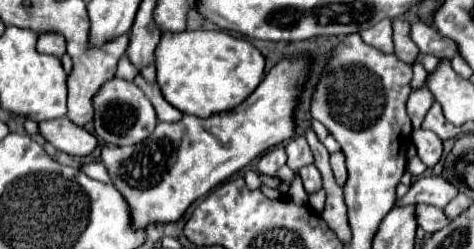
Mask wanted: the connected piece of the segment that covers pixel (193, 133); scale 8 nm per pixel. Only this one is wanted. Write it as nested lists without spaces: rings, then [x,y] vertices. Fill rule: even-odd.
[[[302,54],[286,58],[278,62],[268,76],[258,84],[258,88],[236,108],[212,114],[208,118],[198,116],[182,116],[178,122],[158,122],[154,134],[146,138],[146,142],[134,146],[120,148],[102,148],[102,162],[108,170],[112,184],[124,196],[130,210],[130,226],[146,228],[158,222],[176,222],[182,218],[186,208],[208,194],[214,186],[236,174],[240,168],[248,166],[256,156],[264,154],[272,146],[278,146],[294,136],[294,106],[298,100],[298,92],[304,86],[310,72],[310,60]]]

